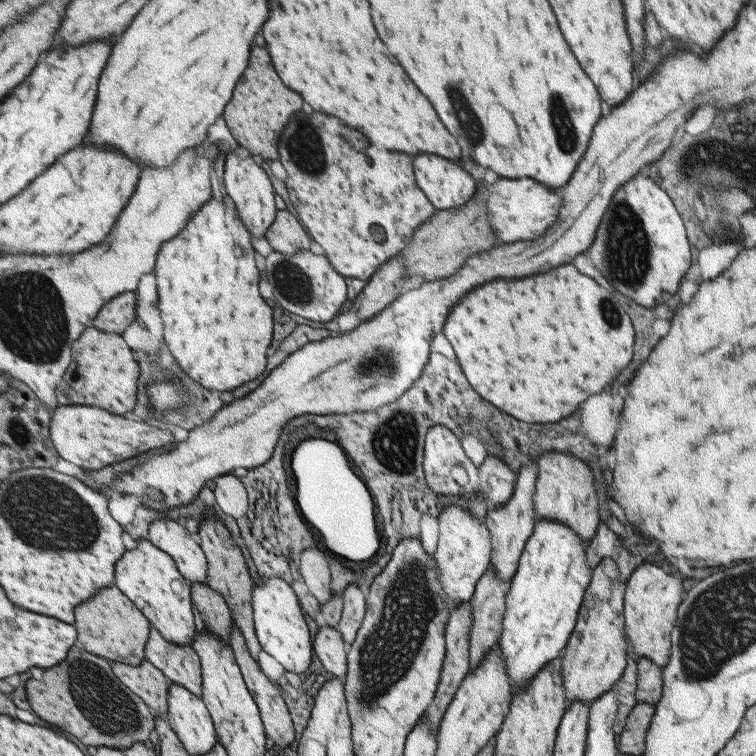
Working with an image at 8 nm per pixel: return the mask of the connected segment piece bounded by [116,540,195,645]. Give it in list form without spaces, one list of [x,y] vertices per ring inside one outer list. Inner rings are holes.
[[[149,540],[137,541],[138,545],[128,550],[117,563],[117,586],[148,616],[152,626],[161,631],[161,634],[176,645],[185,645],[193,638],[193,612],[189,602],[189,588],[185,586],[185,580],[177,570],[174,560],[161,547],[155,546]]]

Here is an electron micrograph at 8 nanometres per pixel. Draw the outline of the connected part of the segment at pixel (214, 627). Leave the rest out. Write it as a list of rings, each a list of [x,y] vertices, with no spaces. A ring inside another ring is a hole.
[[[193,583],[191,602],[199,611],[207,633],[227,643],[233,620],[224,598],[205,583]]]

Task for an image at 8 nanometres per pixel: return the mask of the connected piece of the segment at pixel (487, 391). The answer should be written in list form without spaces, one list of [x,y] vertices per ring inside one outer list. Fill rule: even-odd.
[[[571,264],[553,268],[553,270],[549,270],[545,274],[537,274],[537,276],[527,276],[527,278],[519,278],[519,280],[493,280],[493,282],[487,282],[485,288],[477,286],[477,290],[465,294],[465,298],[461,298],[461,302],[457,306],[453,306],[453,310],[449,312],[449,322],[447,320],[444,322],[441,331],[443,334],[449,334],[449,342],[453,342],[453,350],[457,350],[457,362],[461,362],[461,370],[465,370],[465,378],[469,378],[469,382],[473,382],[473,390],[477,390],[477,394],[481,394],[481,398],[491,402],[495,408],[505,410],[505,414],[531,424],[558,424],[561,419],[573,414],[577,410],[577,406],[585,398],[589,398],[589,394],[599,394],[609,382],[613,382],[613,378],[629,364],[629,360],[633,356],[633,334],[635,334],[627,314],[623,312],[621,304],[611,296],[611,292],[601,288],[589,276],[579,274]],[[603,308],[611,310],[611,314],[613,314],[611,318],[615,322],[607,320]]]

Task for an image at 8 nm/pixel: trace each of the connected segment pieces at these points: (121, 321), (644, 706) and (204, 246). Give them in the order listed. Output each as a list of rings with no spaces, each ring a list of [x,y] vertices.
[[[136,291],[118,294],[109,304],[101,309],[93,326],[105,332],[123,334],[138,317]]]
[[[637,702],[626,718],[623,731],[619,734],[619,751],[623,754],[641,755],[646,749],[646,732],[656,712],[653,704]]]
[[[229,197],[210,198],[189,218],[172,240],[162,245],[155,274],[165,320],[166,344],[181,370],[207,390],[231,390],[260,379],[267,372],[265,350],[271,342],[271,308],[257,292],[259,271],[256,267],[249,230],[240,221]]]

